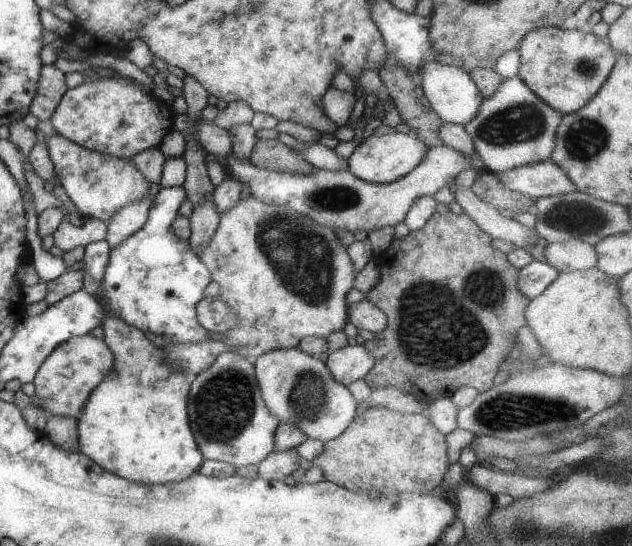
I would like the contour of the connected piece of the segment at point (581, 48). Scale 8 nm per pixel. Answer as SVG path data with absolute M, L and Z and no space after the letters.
M538 27L519 42L519 77L546 104L562 114L580 110L602 88L616 64L616 52L609 41L580 29Z

